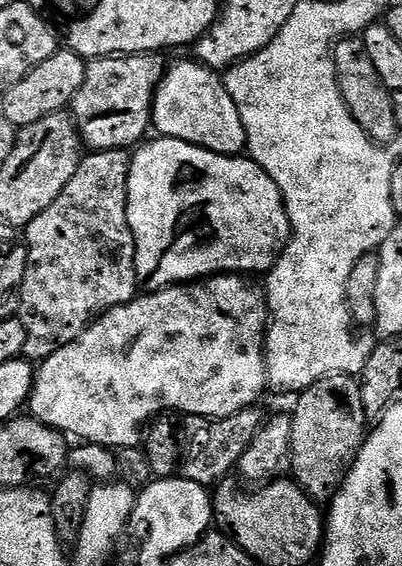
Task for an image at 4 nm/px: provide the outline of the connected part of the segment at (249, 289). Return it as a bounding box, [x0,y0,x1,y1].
[27,273,267,448]

